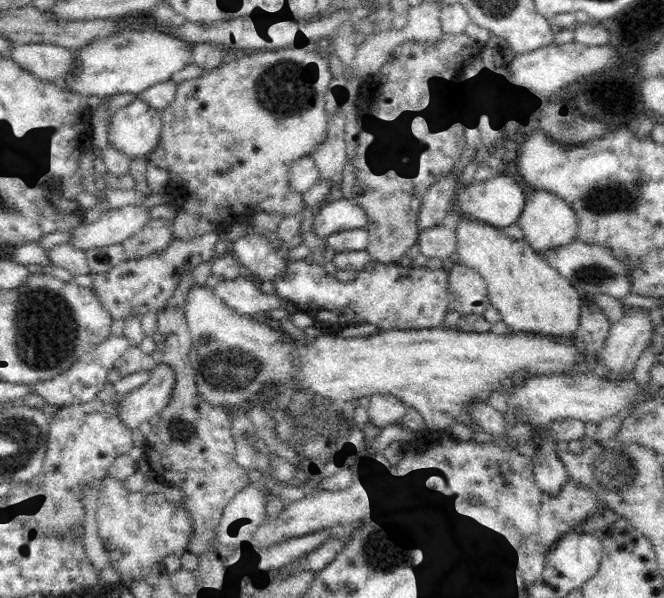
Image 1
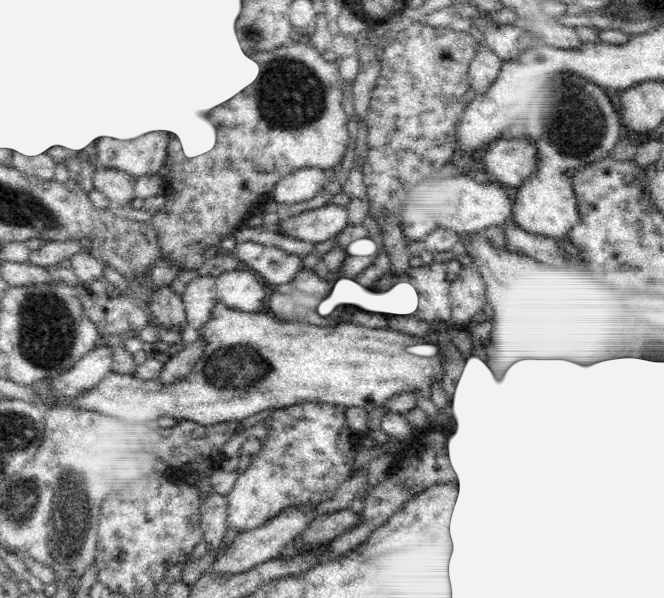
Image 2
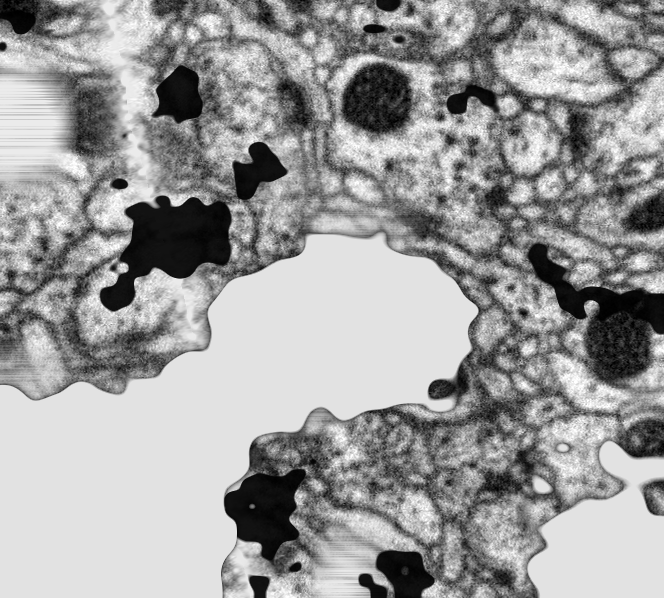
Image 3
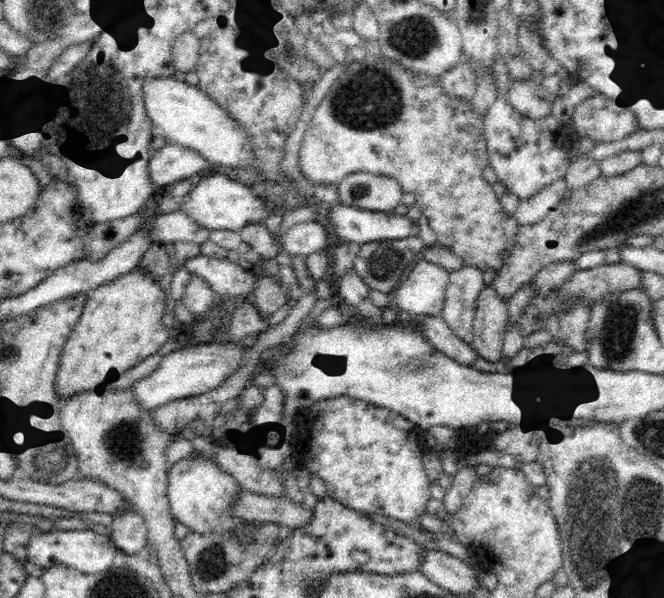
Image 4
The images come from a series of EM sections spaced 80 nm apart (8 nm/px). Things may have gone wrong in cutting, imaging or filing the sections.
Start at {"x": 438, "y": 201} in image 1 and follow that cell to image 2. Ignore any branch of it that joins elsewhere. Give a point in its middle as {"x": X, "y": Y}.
{"x": 417, "y": 223}

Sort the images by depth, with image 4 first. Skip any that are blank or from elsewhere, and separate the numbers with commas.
4, 2, 3, 1

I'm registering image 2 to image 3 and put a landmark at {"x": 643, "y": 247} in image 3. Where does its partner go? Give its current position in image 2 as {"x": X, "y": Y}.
{"x": 22, "y": 239}

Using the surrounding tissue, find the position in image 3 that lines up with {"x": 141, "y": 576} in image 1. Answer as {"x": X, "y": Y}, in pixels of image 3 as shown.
{"x": 524, "y": 584}

